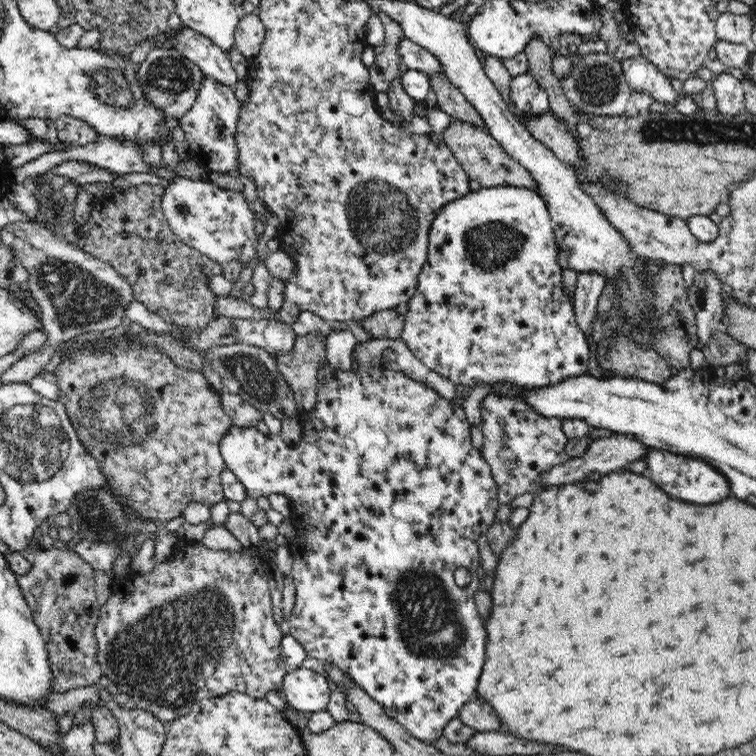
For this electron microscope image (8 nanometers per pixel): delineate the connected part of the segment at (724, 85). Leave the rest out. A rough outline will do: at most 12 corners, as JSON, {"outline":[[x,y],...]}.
{"outline":[[724,72],[710,80],[717,112],[737,115],[745,110],[741,80]]}

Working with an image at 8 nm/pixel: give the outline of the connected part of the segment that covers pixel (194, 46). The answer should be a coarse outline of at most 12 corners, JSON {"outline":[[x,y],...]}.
{"outline":[[182,25],[176,51],[206,77],[228,87],[239,79],[229,53]]}

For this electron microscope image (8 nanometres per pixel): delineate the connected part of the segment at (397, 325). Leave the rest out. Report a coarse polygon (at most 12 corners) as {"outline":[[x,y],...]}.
{"outline":[[396,308],[360,323],[372,339],[401,340],[405,318]]}

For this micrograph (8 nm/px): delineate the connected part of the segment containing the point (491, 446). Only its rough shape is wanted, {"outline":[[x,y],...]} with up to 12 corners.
{"outline":[[523,392],[480,400],[481,455],[501,504],[570,459],[563,421]]}

